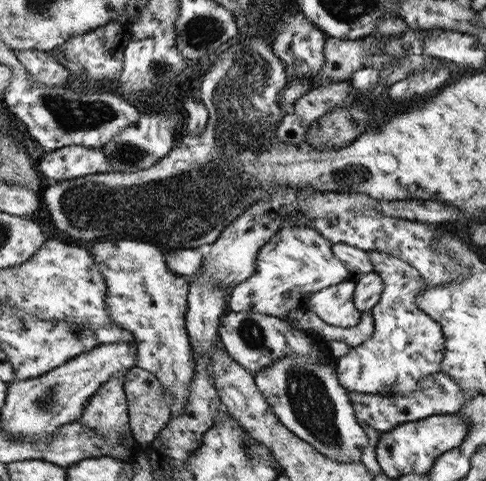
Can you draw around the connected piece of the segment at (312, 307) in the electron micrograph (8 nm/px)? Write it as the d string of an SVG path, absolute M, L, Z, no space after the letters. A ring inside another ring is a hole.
M349 278L340 284L325 288L309 297L305 309L315 313L331 326L353 328L361 322L363 314L353 304L355 280Z

